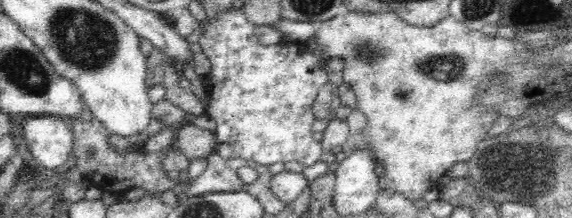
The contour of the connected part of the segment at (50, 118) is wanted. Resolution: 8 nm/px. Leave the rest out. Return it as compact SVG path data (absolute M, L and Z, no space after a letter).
M26 113L22 132L41 171L61 173L71 166L70 153L74 137L67 119L55 115L30 116Z

